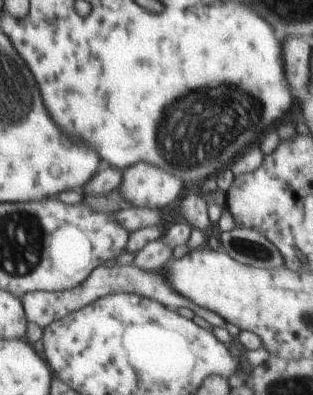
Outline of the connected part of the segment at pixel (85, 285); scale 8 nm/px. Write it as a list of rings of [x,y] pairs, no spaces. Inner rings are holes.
[[[134,264],[114,266],[101,265],[94,268],[90,272],[90,275],[78,287],[64,291],[35,291],[23,295],[21,300],[27,322],[38,324],[40,327],[46,327],[48,324],[51,324],[51,322],[58,321],[65,315],[75,312],[81,307],[90,305],[98,298],[113,293],[138,294],[139,296],[156,300],[166,307],[175,306],[175,308],[179,308],[184,306],[185,308],[193,310],[194,314],[201,316],[203,320],[207,320],[207,322],[212,324],[214,327],[225,328],[225,321],[223,318],[221,318],[217,313],[197,306],[188,298],[185,298],[178,292],[175,292],[167,283],[164,282],[164,278],[159,272],[149,274],[147,271],[137,268]]]

